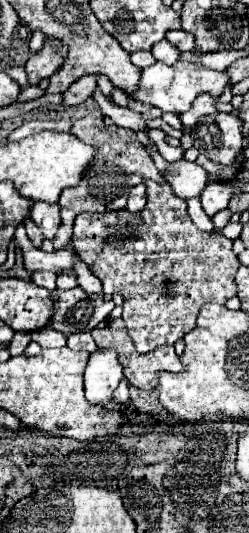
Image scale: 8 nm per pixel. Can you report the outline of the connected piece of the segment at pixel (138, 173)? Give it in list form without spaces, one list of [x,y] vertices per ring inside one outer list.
[[[90,112],[88,116],[76,120],[74,128],[72,128],[72,134],[78,140],[84,140],[86,144],[92,144],[96,156],[94,156],[92,164],[88,166],[88,172],[84,172],[80,184],[74,186],[74,188],[66,188],[60,194],[58,206],[60,206],[62,222],[60,222],[56,238],[54,238],[54,248],[56,250],[64,248],[70,242],[70,238],[72,238],[72,222],[80,212],[124,210],[126,202],[128,202],[130,188],[134,188],[136,184],[140,184],[146,178],[156,180],[160,184],[164,182],[164,178],[158,172],[158,168],[154,166],[150,154],[138,142],[136,132],[112,124],[112,120],[108,120],[108,116],[104,116],[102,112]]]

